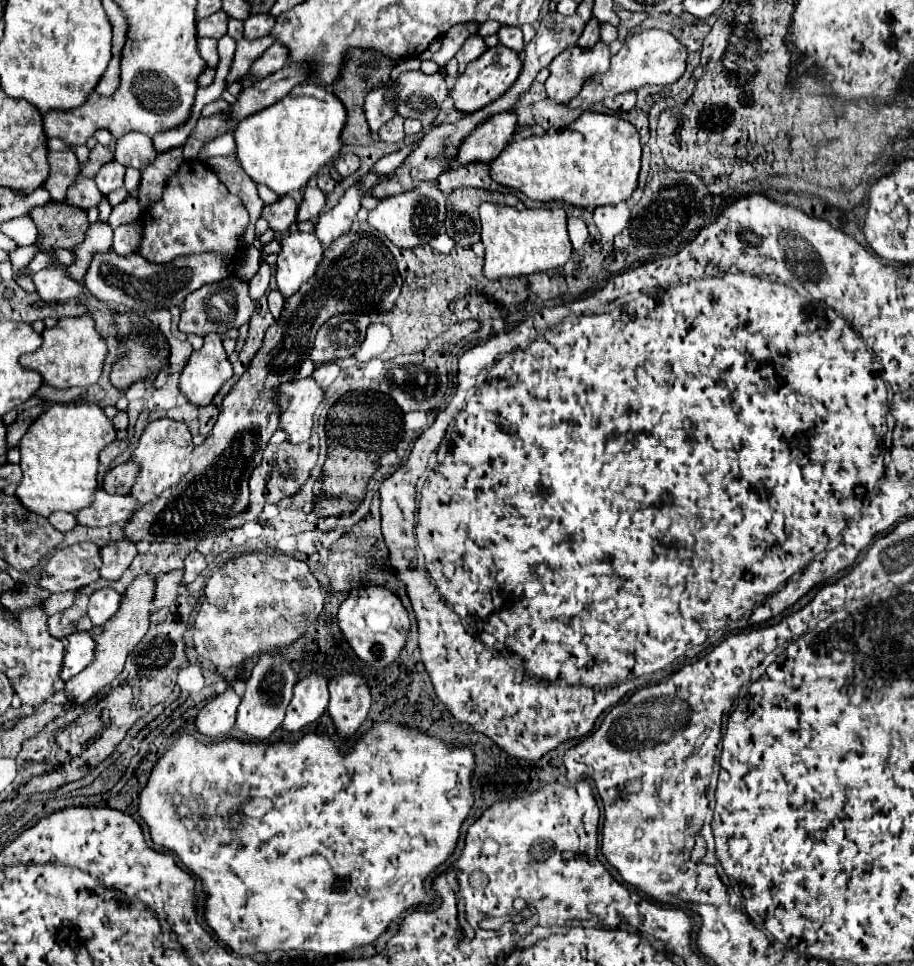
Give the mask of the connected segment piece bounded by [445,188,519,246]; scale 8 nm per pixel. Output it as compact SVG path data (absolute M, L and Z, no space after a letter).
M457 188L447 196L447 220L445 230L459 246L471 246L481 240L481 222L479 222L479 204L495 202L515 206L519 200L513 194L483 192L479 188Z

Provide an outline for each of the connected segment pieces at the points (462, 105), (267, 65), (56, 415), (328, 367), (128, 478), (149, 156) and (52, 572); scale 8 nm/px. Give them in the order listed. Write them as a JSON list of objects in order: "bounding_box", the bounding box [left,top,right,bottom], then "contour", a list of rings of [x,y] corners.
[{"bounding_box":[449,44,519,114],"contour":[[[497,44],[493,48],[487,48],[487,52],[483,52],[483,56],[479,56],[479,60],[473,60],[471,64],[467,64],[467,70],[457,78],[455,86],[451,88],[449,96],[455,102],[455,108],[459,112],[471,114],[475,110],[481,110],[483,106],[491,104],[493,100],[497,100],[503,92],[507,92],[507,88],[511,88],[511,84],[515,84],[515,76],[519,76],[519,52]]]},{"bounding_box":[251,44,287,78],"contour":[[[273,44],[261,58],[257,58],[251,66],[253,74],[259,78],[265,78],[277,70],[281,70],[287,64],[287,48],[283,44]]]},{"bounding_box":[15,402,113,516],"contour":[[[93,402],[53,404],[45,408],[19,442],[23,480],[15,496],[29,512],[39,516],[49,516],[57,510],[77,512],[87,508],[97,490],[99,452],[113,440],[113,422]]]},{"bounding_box":[311,362,339,386],"contour":[[[327,362],[327,364],[321,364],[321,366],[317,366],[315,370],[313,370],[313,374],[311,374],[311,378],[319,384],[319,386],[329,386],[335,378],[337,378],[337,374],[339,374],[339,366],[337,364],[331,364],[331,362]]]},{"bounding_box":[103,462,139,494],"contour":[[[131,462],[111,468],[109,474],[105,474],[105,478],[103,478],[103,490],[111,492],[111,494],[129,494],[129,488],[135,482],[137,472],[139,472],[139,468]]]},{"bounding_box":[113,132,157,170],"contour":[[[129,132],[127,136],[117,140],[117,148],[113,156],[123,166],[133,166],[137,170],[143,170],[155,160],[157,152],[149,136],[143,136],[141,132]]]},{"bounding_box":[39,542,101,592],"contour":[[[79,542],[57,550],[41,568],[39,586],[49,592],[75,592],[99,580],[101,556],[93,542]]]}]

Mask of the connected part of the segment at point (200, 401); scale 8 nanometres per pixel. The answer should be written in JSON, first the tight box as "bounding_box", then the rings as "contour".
{"bounding_box":[179,332,233,408],"contour":[[[209,332],[205,344],[189,356],[179,378],[179,390],[193,406],[205,408],[231,376],[233,368],[223,348],[223,340],[217,332]]]}

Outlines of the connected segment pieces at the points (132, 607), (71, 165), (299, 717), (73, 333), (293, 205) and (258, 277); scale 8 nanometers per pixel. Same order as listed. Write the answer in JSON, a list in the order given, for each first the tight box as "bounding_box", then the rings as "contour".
[{"bounding_box":[63,574,155,706],"contour":[[[147,574],[139,576],[123,594],[119,612],[115,612],[115,616],[111,620],[107,620],[107,624],[103,624],[103,628],[93,628],[93,640],[95,640],[95,660],[91,666],[87,666],[83,672],[79,672],[79,676],[71,676],[71,680],[65,682],[63,692],[71,696],[71,704],[73,706],[81,706],[87,700],[91,700],[101,688],[109,686],[117,674],[123,670],[125,658],[129,654],[129,650],[133,650],[141,638],[145,636],[147,628],[149,628],[149,616],[153,610],[153,588],[155,588],[155,580]]]},{"bounding_box":[43,150,79,200],"contour":[[[51,150],[47,158],[49,158],[51,174],[43,186],[55,200],[63,200],[67,188],[75,182],[75,176],[79,172],[79,160],[71,150],[63,150],[63,152]]]},{"bounding_box":[283,674,329,732],"contour":[[[309,674],[301,678],[293,688],[293,698],[291,704],[287,706],[283,728],[289,732],[305,728],[325,712],[327,702],[329,702],[329,692],[325,676]]]},{"bounding_box":[19,316,107,388],"contour":[[[73,316],[73,318],[59,318],[53,328],[43,330],[43,344],[33,354],[23,354],[19,364],[31,368],[43,376],[43,382],[55,388],[71,388],[93,386],[103,368],[103,360],[107,354],[105,340],[95,332],[93,320],[89,316]]]},{"bounding_box":[261,196,297,232],"contour":[[[283,196],[277,202],[263,208],[261,216],[275,232],[285,232],[297,220],[297,202],[291,196]]]},{"bounding_box":[249,262,271,300],"contour":[[[263,262],[261,268],[259,268],[259,272],[257,272],[257,274],[251,278],[251,282],[249,282],[249,296],[251,296],[253,300],[257,300],[257,298],[261,298],[263,294],[267,294],[269,280],[271,280],[271,268],[269,268],[267,262]]]}]

